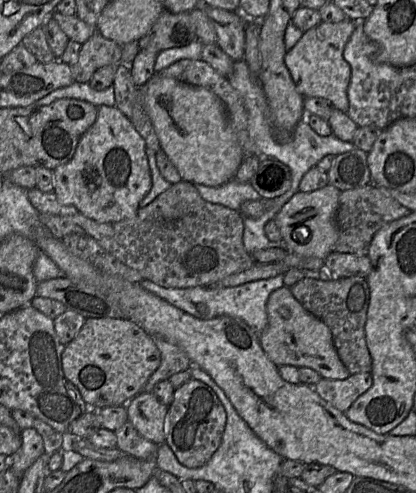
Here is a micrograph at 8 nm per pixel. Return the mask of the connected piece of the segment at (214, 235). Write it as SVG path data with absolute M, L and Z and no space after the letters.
M182 180L172 184L147 206L140 207L131 218L118 222L98 222L79 212L66 216L39 214L39 220L57 239L71 233L93 237L102 248L136 270L143 279L166 288L215 285L223 278L247 270L256 263L243 245L244 219L240 212L205 201L193 183Z

